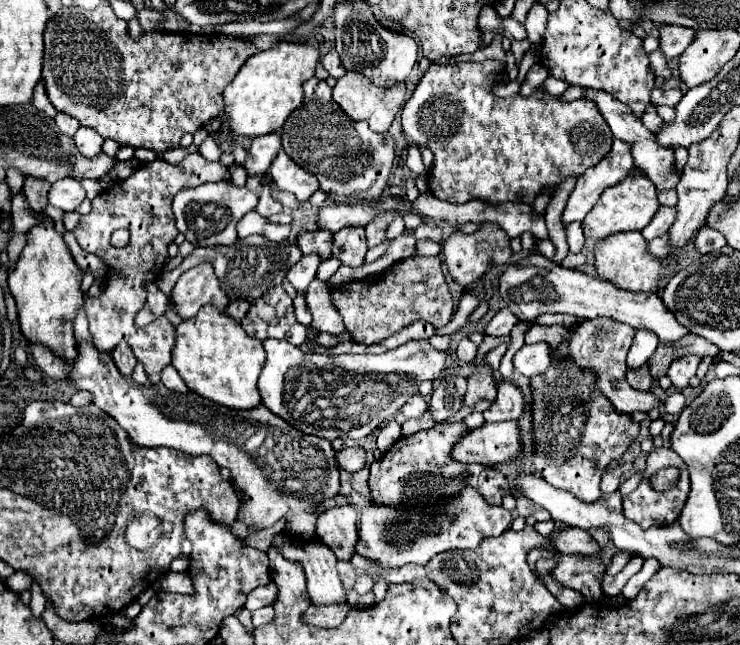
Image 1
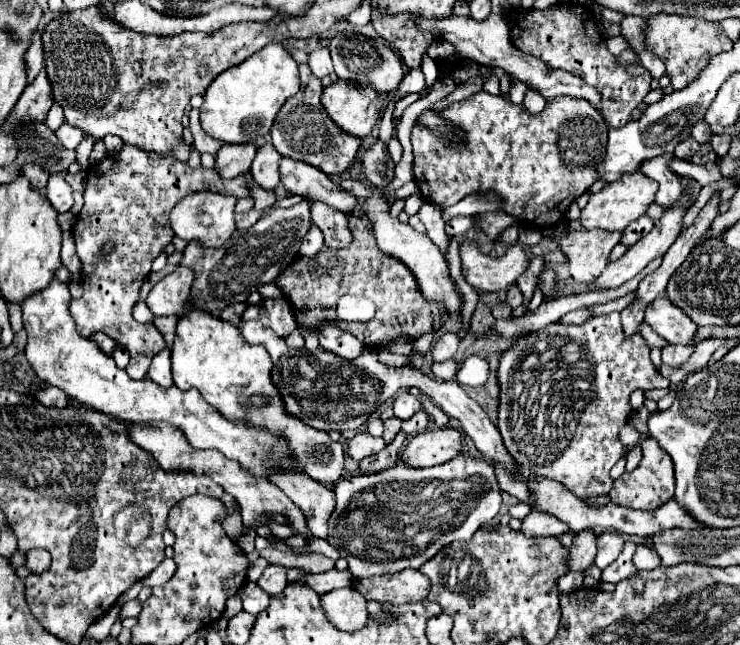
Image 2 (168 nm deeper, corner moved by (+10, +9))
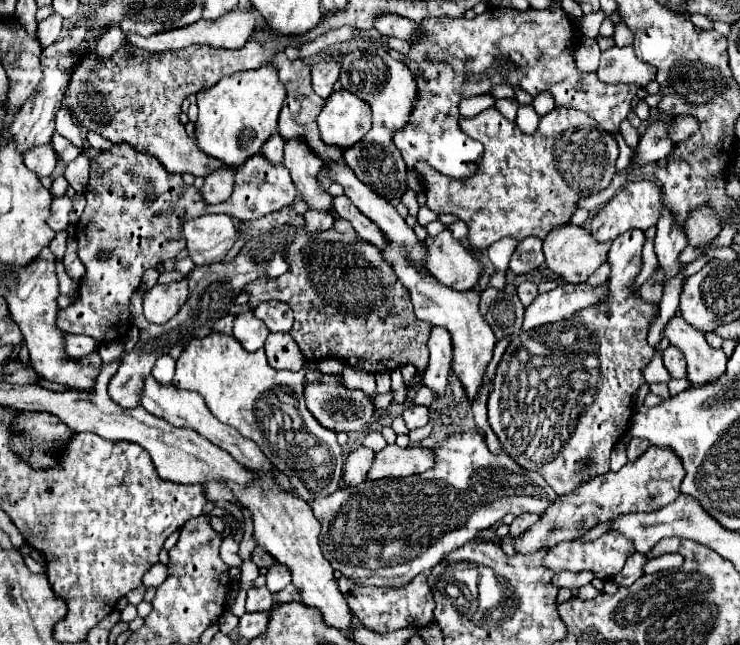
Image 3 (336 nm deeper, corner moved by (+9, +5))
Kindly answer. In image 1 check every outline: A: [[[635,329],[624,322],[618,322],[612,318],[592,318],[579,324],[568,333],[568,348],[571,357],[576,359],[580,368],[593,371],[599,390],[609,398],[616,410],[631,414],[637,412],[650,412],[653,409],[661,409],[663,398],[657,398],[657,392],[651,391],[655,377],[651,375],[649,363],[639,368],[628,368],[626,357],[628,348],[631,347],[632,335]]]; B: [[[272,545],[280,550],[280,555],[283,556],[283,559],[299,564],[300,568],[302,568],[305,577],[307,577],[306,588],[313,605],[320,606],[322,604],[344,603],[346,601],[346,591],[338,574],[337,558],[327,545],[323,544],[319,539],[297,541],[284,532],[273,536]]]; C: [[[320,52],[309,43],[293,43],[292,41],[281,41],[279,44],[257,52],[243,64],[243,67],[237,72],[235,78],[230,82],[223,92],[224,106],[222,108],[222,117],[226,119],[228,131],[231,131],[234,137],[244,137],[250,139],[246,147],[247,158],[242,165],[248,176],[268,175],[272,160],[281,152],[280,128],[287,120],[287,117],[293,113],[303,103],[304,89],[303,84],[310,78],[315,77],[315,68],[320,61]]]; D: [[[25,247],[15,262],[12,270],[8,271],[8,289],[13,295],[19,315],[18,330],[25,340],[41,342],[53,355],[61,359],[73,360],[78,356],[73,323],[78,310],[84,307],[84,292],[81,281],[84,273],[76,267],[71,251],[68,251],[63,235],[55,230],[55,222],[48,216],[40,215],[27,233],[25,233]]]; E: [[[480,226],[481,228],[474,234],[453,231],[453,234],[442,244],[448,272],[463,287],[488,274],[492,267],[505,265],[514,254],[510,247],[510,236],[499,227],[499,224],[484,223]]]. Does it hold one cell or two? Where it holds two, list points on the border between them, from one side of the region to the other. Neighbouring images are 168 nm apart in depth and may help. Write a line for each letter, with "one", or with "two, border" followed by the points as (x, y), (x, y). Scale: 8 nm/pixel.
A: two, border (627, 367), (624, 372), (625, 380), (636, 390), (651, 391)
B: one
C: two, border (279, 131), (272, 131), (269, 134), (259, 135), (256, 138), (250, 139)
D: one
E: one

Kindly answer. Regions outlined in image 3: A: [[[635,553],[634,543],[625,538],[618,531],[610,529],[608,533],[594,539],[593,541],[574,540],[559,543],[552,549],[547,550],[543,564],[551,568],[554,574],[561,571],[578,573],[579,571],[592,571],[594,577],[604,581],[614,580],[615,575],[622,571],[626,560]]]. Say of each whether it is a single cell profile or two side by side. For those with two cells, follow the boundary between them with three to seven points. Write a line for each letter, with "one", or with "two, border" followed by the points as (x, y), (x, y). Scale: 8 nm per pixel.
A: one

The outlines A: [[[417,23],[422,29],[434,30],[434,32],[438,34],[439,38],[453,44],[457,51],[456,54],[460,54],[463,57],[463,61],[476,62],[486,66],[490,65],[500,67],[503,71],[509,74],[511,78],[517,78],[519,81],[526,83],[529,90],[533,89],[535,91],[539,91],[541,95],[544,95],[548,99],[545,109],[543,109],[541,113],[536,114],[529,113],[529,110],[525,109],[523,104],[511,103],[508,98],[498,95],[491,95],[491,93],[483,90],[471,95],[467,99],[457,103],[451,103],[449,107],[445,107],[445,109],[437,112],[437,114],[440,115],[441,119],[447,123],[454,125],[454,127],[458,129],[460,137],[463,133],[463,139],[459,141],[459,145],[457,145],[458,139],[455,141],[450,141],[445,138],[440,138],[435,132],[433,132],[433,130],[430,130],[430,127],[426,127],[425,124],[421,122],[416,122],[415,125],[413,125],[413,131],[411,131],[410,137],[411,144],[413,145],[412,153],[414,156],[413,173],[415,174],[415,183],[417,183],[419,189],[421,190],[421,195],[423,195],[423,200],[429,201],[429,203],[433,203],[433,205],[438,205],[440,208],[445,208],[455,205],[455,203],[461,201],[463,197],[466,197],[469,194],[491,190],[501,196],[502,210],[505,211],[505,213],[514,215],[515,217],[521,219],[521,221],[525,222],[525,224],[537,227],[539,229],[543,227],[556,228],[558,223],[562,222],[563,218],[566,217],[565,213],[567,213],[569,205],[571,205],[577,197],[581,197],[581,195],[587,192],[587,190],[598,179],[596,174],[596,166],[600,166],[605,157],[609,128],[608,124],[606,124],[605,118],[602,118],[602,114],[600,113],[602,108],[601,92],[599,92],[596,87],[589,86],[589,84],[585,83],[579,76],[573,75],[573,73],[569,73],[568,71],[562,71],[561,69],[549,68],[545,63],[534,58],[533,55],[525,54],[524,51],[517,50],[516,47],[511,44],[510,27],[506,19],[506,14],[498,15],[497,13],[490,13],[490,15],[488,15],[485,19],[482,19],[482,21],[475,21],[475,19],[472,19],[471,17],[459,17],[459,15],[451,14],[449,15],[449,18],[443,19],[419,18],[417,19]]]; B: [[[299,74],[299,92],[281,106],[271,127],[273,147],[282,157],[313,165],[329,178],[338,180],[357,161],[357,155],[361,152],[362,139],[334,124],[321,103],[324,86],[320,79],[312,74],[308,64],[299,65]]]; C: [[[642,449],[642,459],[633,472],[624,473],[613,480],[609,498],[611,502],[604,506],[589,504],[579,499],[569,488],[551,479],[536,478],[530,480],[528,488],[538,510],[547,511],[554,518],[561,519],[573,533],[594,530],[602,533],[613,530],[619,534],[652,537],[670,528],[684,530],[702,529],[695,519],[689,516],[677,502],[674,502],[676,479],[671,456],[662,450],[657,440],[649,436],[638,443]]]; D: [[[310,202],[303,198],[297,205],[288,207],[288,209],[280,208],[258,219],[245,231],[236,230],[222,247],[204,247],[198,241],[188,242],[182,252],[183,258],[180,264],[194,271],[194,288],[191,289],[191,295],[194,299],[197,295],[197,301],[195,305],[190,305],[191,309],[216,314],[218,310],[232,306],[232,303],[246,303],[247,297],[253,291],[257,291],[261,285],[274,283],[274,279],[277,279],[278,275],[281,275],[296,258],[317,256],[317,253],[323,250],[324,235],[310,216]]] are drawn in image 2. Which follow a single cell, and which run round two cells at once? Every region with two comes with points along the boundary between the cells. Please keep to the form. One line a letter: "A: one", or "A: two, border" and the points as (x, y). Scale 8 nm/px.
A: two, border (548, 100), (560, 95), (581, 97), (599, 111)
B: one
C: two, border (673, 499), (669, 499), (661, 506), (652, 510), (628, 508), (611, 502)
D: two, border (314, 224), (302, 237), (295, 253), (296, 257)

